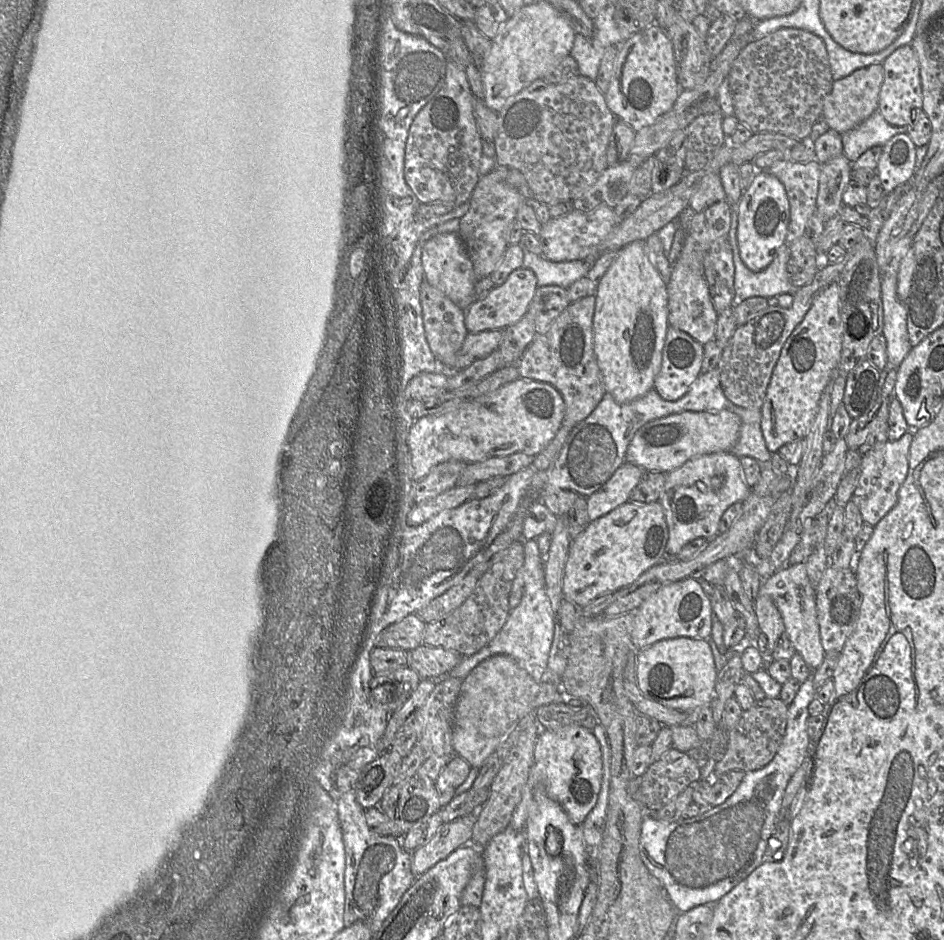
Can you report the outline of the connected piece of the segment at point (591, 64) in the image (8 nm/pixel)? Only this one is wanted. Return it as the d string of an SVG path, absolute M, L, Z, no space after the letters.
M615 3L609 4L593 20L594 31L590 38L576 33L570 55L577 61L579 74L595 80L605 50L609 46L621 44L623 40L615 19Z

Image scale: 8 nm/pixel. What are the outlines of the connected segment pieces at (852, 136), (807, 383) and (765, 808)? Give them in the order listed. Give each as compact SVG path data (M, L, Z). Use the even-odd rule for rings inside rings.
M875 111L860 125L841 134L843 155L855 162L869 148L882 147L899 133L907 133L907 128L889 124L879 111Z
M831 283L813 301L803 321L785 342L773 370L761 411L761 430L767 449L771 452L785 444L803 441L809 434L818 413L820 399L840 362L842 349L842 321L839 312L840 298L837 283Z
M810 677L800 684L792 703L788 705L786 733L775 758L767 766L745 773L738 788L724 803L703 808L697 816L671 822L661 821L654 813L644 811L639 839L640 857L649 872L662 884L677 912L686 912L702 904L714 905L763 863L787 784L805 758L808 755L813 757L813 744L807 734L807 719L810 716L808 707L814 698L815 689Z

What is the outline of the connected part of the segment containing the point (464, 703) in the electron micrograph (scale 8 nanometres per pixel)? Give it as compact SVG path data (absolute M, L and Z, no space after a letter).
M508 655L480 662L464 679L454 708L453 749L471 767L481 766L519 721L543 705L568 704L568 693L558 684L537 682Z

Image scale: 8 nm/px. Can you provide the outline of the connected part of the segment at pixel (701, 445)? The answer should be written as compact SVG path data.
M729 410L683 411L671 414L650 421L637 430L628 445L626 462L642 468L645 472L668 474L693 458L718 452L730 452L739 438L740 428L740 417Z

